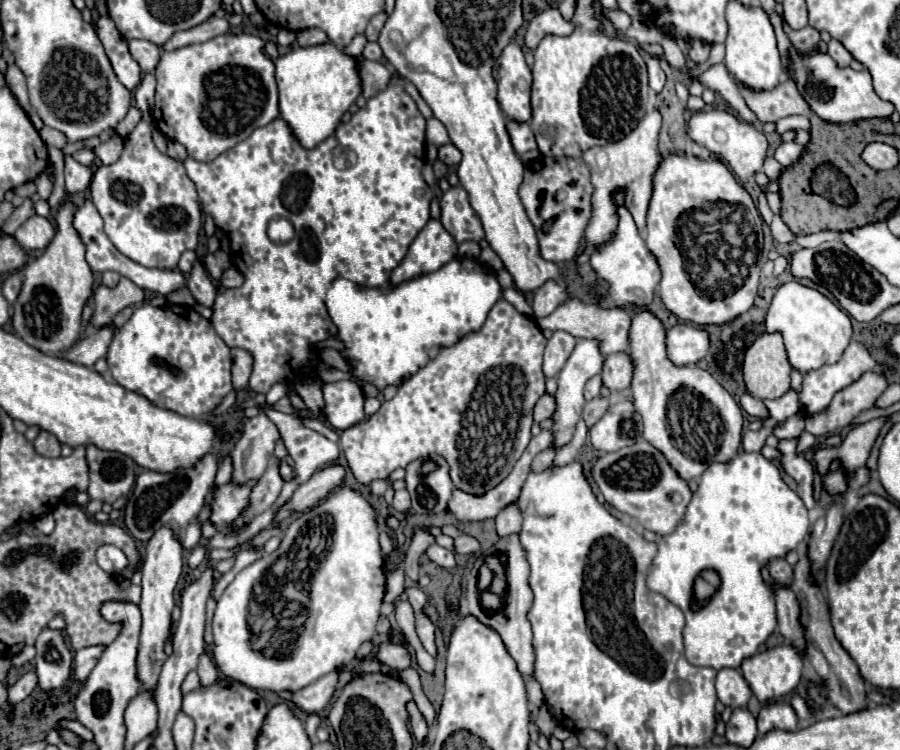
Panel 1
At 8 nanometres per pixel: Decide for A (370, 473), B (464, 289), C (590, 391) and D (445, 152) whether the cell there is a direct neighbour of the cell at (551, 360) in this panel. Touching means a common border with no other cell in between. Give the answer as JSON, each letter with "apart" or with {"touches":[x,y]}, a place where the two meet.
{"A":{"touches":[542,360]},"B":"apart","C":"apart","D":"apart"}

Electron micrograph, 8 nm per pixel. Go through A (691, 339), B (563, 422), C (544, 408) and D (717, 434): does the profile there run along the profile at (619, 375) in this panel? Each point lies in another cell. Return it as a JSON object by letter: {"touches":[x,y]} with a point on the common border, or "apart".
{"A":"apart","B":{"touches":[602,365]},"C":"apart","D":{"touches":[633,368]}}

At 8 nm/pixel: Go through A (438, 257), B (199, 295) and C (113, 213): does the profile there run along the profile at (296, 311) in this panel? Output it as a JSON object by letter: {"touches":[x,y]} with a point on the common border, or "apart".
{"A":{"touches":[407,249]},"B":{"touches":[214,301]},"C":{"touches":[195,188]}}

